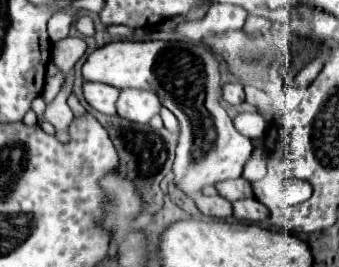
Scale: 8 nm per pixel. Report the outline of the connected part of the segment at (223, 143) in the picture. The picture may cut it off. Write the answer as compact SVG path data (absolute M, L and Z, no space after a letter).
M120 40L96 48L82 66L82 78L104 82L114 88L152 90L180 122L180 142L172 166L174 184L186 196L200 194L206 186L222 180L240 178L252 156L252 142L234 130L230 116L220 104L220 70L218 60L200 44L182 40L132 42Z

